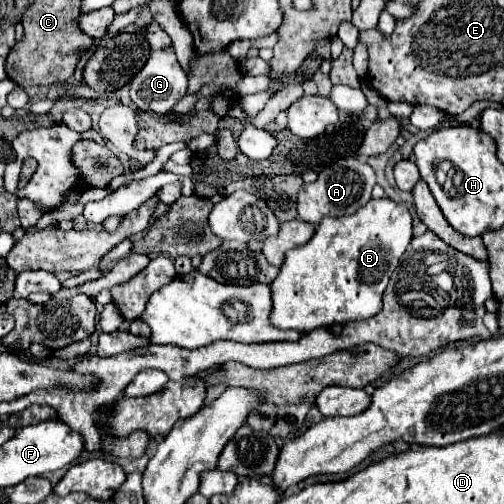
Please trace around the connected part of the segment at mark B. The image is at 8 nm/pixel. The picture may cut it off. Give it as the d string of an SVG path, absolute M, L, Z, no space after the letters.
M388 197L370 199L362 209L344 217L324 217L314 237L304 245L290 249L284 257L278 277L272 287L272 323L278 329L296 329L310 333L318 327L330 327L332 323L360 321L376 315L382 309L382 293L388 285L390 273L396 269L398 259L406 251L412 239L412 215L406 205L400 205Z

